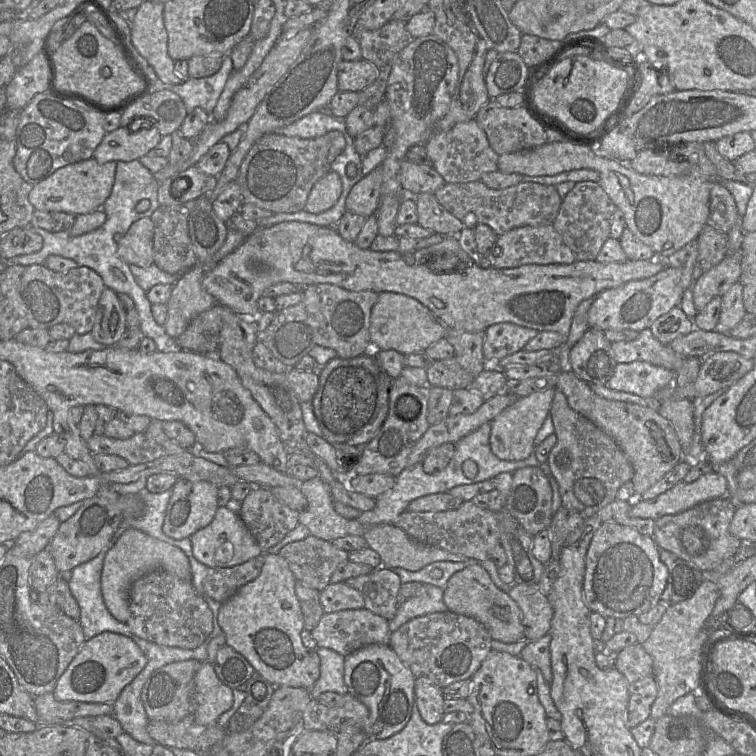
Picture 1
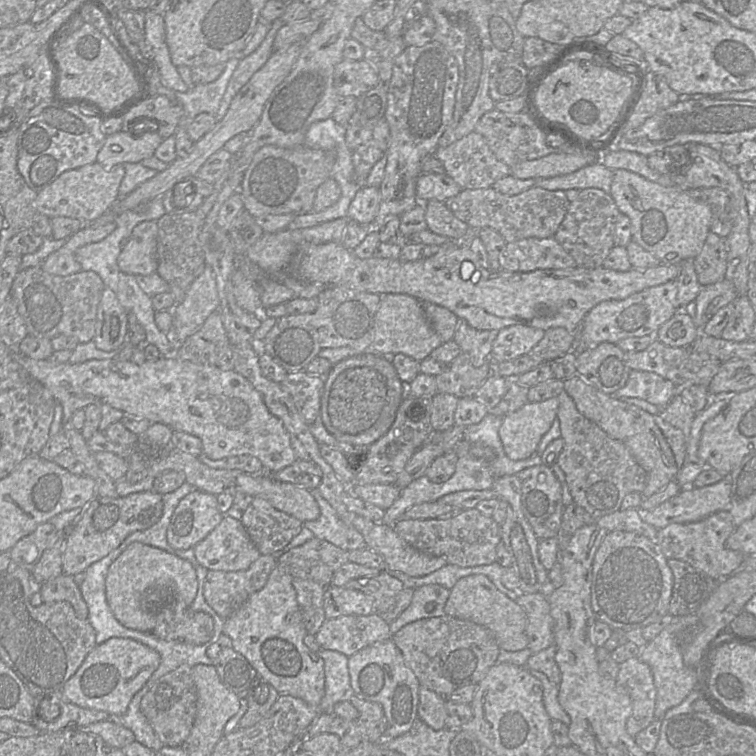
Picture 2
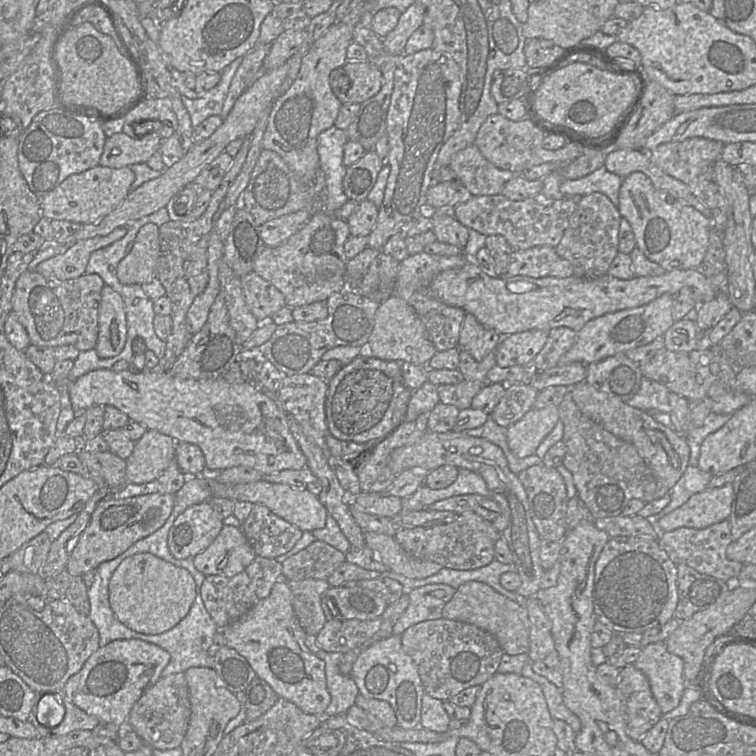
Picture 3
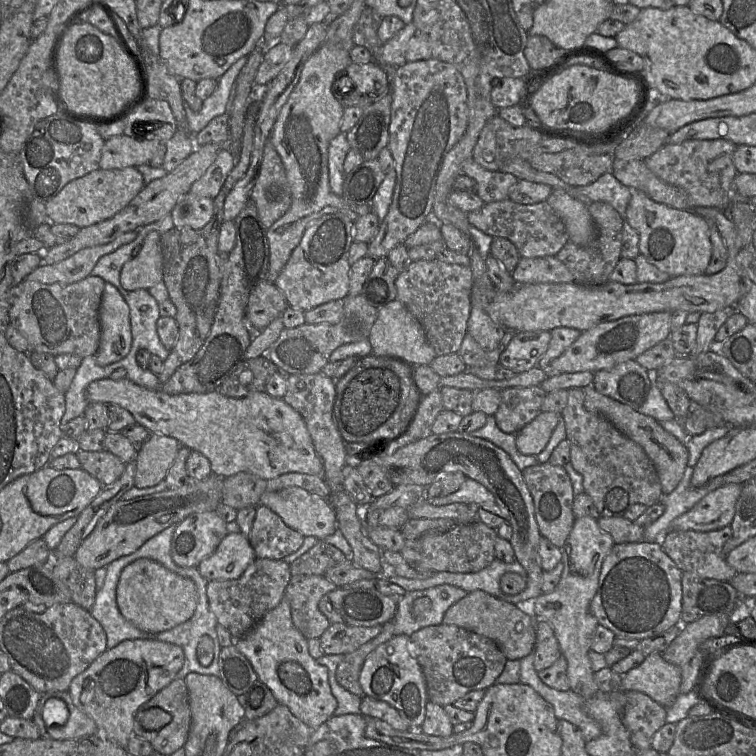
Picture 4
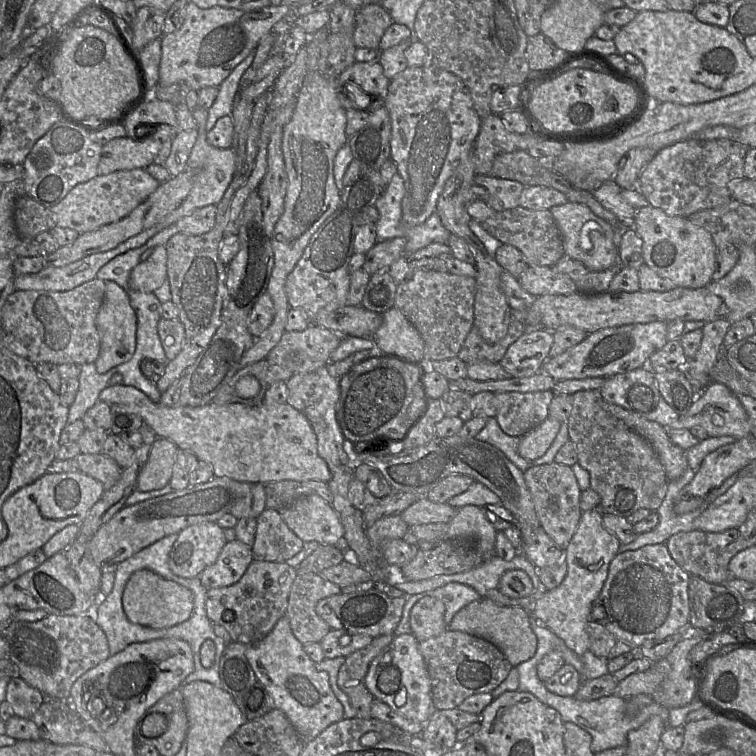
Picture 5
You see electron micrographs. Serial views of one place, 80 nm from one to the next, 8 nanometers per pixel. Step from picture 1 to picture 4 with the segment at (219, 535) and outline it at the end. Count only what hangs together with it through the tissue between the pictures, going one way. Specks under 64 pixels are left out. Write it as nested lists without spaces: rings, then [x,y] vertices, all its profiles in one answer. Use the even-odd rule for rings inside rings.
[[[241,532],[228,533],[216,550],[199,563],[197,569],[208,581],[234,580],[255,559],[255,552],[247,537]]]

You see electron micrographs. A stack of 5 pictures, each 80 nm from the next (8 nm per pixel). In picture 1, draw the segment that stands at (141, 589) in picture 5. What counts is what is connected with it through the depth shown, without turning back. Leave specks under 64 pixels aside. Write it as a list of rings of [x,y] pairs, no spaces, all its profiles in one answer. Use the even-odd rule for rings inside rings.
[[[127,528],[107,552],[101,572],[101,593],[104,604],[117,620],[127,623],[131,617],[129,590],[131,585],[145,574],[163,569],[178,578],[191,581],[191,565],[187,556],[178,548],[135,529]]]

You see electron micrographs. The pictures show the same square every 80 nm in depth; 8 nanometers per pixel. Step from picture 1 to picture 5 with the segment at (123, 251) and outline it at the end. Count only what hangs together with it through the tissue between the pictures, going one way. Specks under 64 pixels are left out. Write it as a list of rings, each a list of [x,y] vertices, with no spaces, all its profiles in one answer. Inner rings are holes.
[[[165,246],[153,248],[150,256],[131,271],[129,286],[140,292],[153,292],[167,279],[167,257]]]

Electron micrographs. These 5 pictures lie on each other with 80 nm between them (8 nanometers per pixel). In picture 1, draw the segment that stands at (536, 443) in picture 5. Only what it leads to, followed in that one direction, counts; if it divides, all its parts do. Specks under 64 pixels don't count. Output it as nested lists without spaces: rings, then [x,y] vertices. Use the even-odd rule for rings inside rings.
[[[550,388],[519,398],[492,420],[490,448],[496,457],[506,461],[521,461],[535,452],[535,438],[550,412],[555,391],[556,388]]]

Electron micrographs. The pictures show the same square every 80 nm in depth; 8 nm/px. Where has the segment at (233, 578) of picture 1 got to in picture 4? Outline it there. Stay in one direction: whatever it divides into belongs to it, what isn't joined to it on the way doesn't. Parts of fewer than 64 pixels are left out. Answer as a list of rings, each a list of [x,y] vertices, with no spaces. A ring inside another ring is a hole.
[[[256,558],[239,578],[212,580],[207,583],[209,609],[218,624],[226,628],[234,639],[239,639],[279,605],[285,597],[286,587],[291,577],[290,565],[283,560]]]

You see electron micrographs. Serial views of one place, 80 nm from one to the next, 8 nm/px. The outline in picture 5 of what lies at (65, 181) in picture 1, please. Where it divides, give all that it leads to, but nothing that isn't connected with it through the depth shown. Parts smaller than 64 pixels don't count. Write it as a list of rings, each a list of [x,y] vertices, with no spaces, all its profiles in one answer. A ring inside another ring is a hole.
[[[143,168],[119,170],[106,175],[98,174],[86,182],[77,184],[58,204],[49,209],[53,213],[56,226],[82,234],[126,217],[159,185],[160,182]]]

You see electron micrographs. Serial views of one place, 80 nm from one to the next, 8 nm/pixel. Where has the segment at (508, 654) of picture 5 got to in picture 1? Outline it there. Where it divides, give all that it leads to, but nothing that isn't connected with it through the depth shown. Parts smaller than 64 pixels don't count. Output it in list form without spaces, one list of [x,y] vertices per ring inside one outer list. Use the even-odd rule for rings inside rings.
[[[469,565],[454,573],[444,588],[444,603],[448,611],[474,618],[481,623],[492,639],[503,643],[515,643],[526,639],[522,613],[518,604],[491,580],[480,565]]]

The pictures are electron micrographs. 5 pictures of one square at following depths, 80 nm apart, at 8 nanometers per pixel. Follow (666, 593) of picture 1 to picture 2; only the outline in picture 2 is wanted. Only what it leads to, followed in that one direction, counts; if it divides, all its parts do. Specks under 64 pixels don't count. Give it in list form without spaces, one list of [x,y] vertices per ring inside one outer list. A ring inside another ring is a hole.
[[[667,559],[667,564],[674,578],[669,613],[672,616],[696,613],[714,593],[719,581],[680,560]]]

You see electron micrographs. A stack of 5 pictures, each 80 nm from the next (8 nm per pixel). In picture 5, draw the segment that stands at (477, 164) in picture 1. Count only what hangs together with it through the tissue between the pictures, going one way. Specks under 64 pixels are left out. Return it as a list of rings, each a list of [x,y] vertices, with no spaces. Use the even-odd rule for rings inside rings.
[[[492,175],[475,176],[475,183],[488,191],[487,204],[495,211],[504,211],[520,206],[524,185],[518,181],[497,178]]]

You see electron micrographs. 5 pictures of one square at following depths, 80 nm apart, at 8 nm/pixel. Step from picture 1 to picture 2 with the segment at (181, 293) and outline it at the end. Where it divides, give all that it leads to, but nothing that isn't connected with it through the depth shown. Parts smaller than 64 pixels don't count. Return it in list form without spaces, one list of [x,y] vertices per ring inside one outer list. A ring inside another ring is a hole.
[[[206,265],[191,284],[184,300],[171,310],[173,316],[169,335],[181,343],[197,332],[211,313],[219,309],[219,295],[214,272]]]

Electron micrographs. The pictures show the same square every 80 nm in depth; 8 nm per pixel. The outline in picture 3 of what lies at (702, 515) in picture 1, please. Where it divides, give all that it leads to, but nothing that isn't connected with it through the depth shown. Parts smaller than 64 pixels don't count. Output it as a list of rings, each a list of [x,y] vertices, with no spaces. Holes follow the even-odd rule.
[[[729,520],[702,529],[681,527],[673,531],[663,532],[657,543],[675,565],[686,565],[699,573],[710,575],[724,582],[734,581],[743,566],[742,563],[729,560],[726,556],[727,547],[731,543]]]

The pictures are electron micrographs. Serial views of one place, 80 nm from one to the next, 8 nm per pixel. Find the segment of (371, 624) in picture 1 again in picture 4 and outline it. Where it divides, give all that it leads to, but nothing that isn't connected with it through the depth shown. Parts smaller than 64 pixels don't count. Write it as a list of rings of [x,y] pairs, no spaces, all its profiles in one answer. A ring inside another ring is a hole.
[[[332,623],[319,638],[324,654],[346,655],[374,639],[382,630],[383,625],[373,627],[350,626]]]

